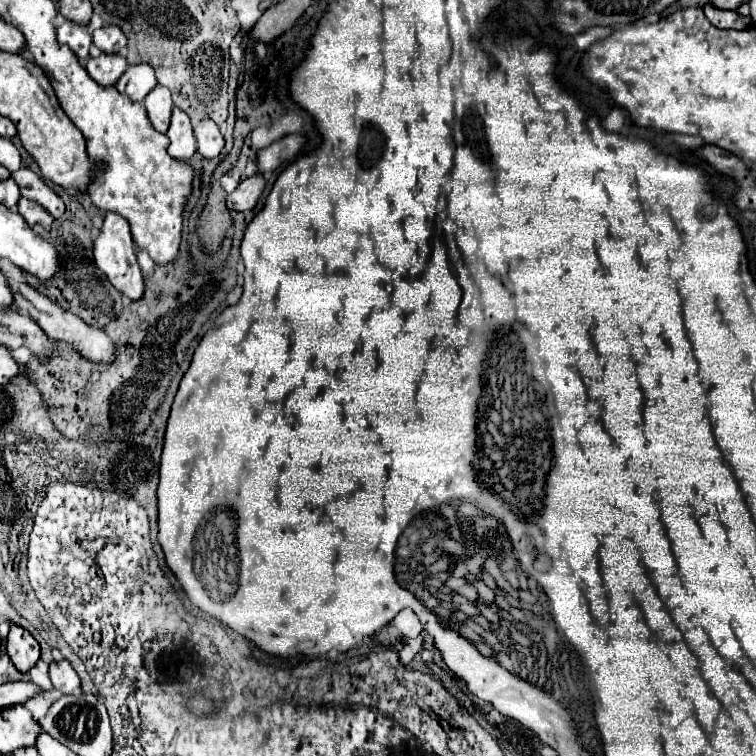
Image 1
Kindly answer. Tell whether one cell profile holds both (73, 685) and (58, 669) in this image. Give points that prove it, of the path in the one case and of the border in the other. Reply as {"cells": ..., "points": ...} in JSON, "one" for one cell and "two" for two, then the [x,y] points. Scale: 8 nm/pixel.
{"cells":"one","points":[[64,678]]}

